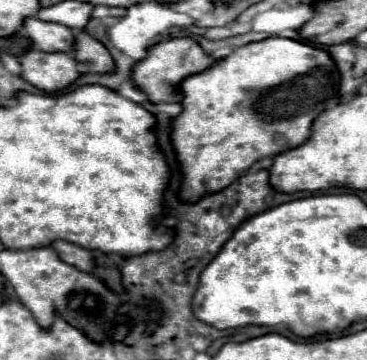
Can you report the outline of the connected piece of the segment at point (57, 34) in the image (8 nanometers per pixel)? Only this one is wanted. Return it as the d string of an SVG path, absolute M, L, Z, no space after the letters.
M27 17L23 21L23 31L29 41L39 51L69 51L69 37L73 37L73 29L65 29L65 25L47 23L37 17Z

